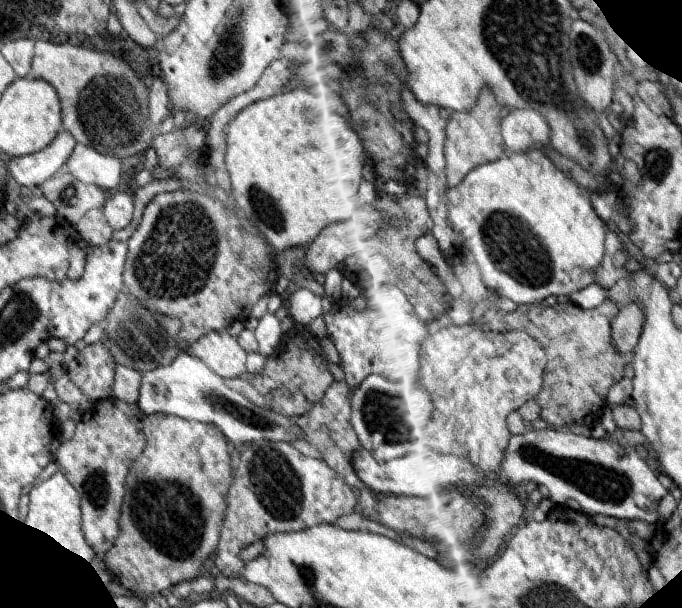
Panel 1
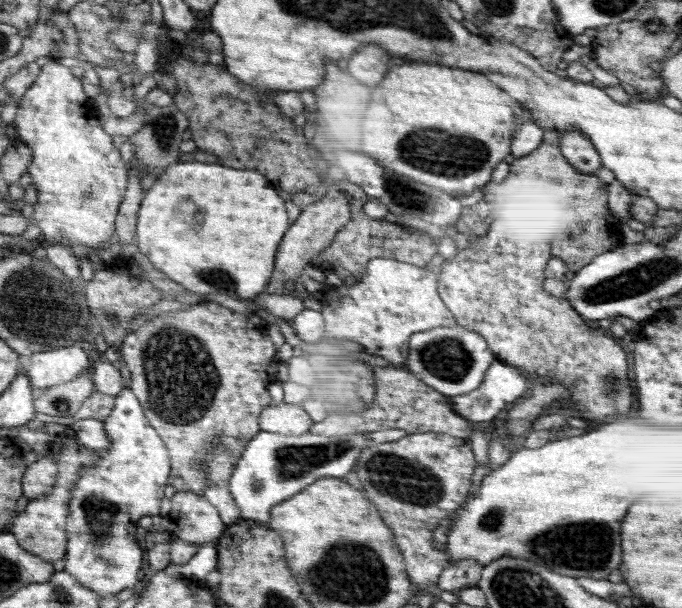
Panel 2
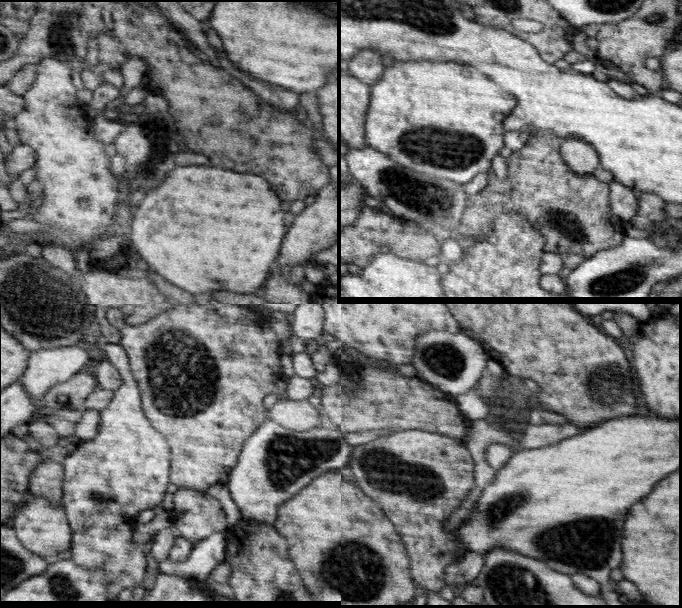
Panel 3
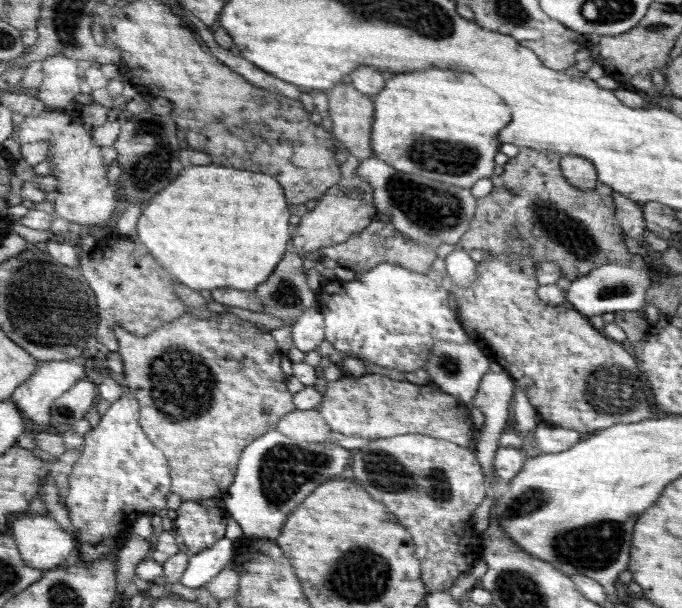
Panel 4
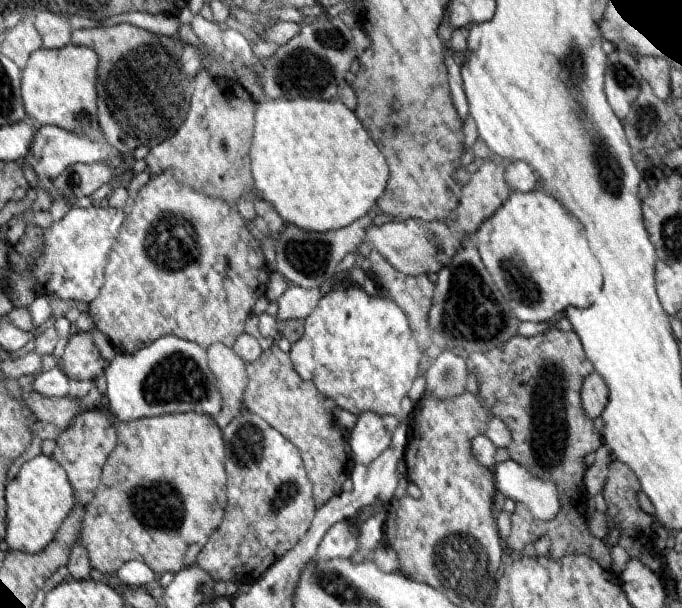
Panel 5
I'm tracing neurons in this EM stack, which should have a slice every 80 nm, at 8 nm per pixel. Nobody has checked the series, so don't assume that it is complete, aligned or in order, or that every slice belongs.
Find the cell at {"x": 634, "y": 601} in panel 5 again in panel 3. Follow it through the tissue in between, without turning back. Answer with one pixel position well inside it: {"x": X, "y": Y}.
{"x": 622, "y": 276}

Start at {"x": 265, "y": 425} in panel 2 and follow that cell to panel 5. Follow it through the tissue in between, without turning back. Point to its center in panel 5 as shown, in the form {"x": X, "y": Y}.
{"x": 230, "y": 373}

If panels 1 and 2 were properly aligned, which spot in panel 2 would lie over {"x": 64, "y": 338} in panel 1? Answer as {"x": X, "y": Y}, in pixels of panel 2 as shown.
{"x": 149, "y": 508}

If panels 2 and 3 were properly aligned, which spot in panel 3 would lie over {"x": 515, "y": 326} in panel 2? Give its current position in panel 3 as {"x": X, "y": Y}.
{"x": 511, "y": 323}

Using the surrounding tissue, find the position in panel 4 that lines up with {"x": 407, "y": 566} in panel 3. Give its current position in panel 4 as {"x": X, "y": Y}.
{"x": 411, "y": 569}

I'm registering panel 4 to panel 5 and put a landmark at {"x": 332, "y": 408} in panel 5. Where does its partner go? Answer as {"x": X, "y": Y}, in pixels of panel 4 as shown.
{"x": 411, "y": 381}

